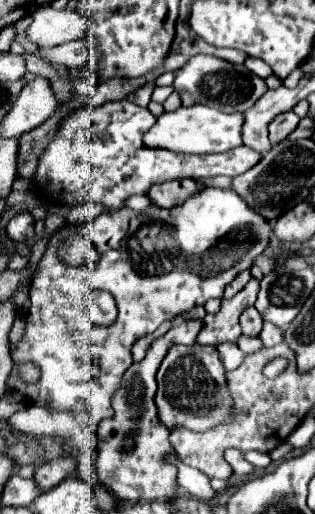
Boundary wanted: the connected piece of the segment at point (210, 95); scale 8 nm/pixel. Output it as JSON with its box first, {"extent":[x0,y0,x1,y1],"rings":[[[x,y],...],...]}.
{"extent":[174,55,266,111],"rings":[[[196,55],[188,61],[186,67],[182,67],[176,73],[174,79],[174,89],[180,93],[182,105],[194,105],[194,103],[204,103],[208,107],[220,109],[220,111],[246,111],[250,109],[264,93],[266,93],[266,83],[264,79],[260,79],[258,75],[254,75],[252,71],[248,71],[244,65],[234,65],[212,57],[212,55]]]}

